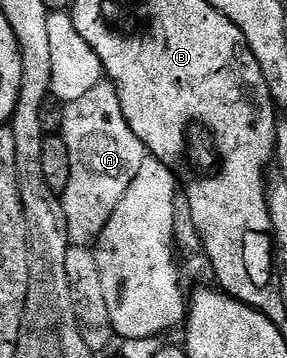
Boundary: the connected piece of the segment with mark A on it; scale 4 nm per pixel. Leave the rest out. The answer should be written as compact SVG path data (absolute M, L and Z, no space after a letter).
M107 79L90 87L86 95L67 102L63 109L59 132L70 159L70 179L62 194L64 219L69 242L76 247L88 247L100 238L106 223L110 223L110 215L114 215L114 207L122 203L126 187L134 183L134 175L138 175L138 167L146 159L146 150L134 131L130 131L116 89Z

